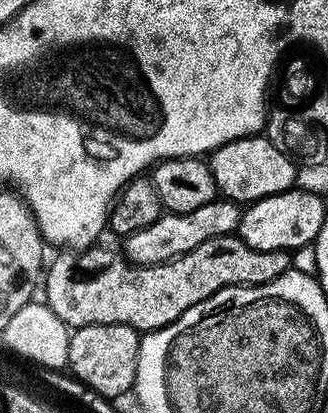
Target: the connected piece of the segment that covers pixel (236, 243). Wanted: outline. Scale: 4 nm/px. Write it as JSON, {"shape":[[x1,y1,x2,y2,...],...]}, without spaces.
{"shape":[[229,234,206,240,194,250,156,265,135,266,119,248,106,247,96,243,83,249,61,250,49,262,44,273,42,293,44,301,69,328,75,329,94,324,126,324,140,333,165,330,173,321,194,305,208,300,224,287,256,286,282,277,290,269,289,252,260,251,250,249,239,236]]}

